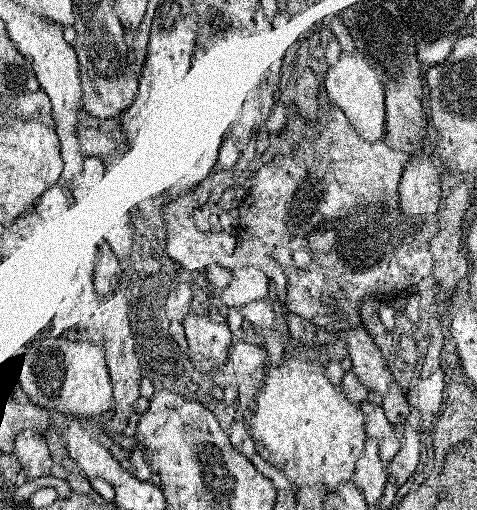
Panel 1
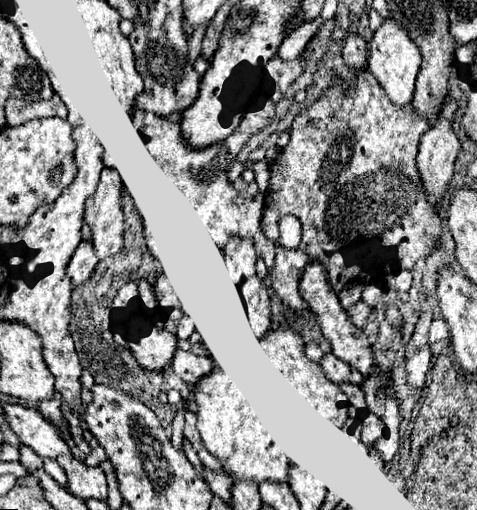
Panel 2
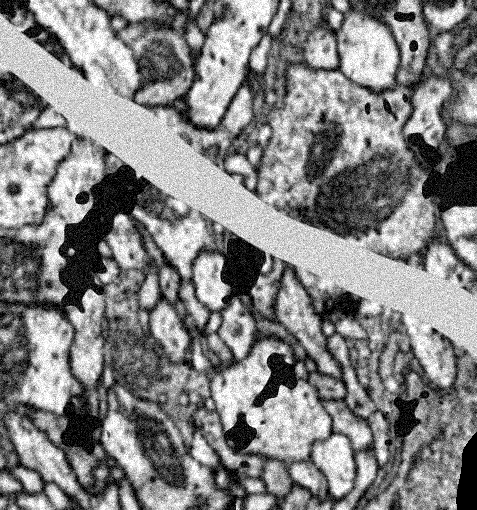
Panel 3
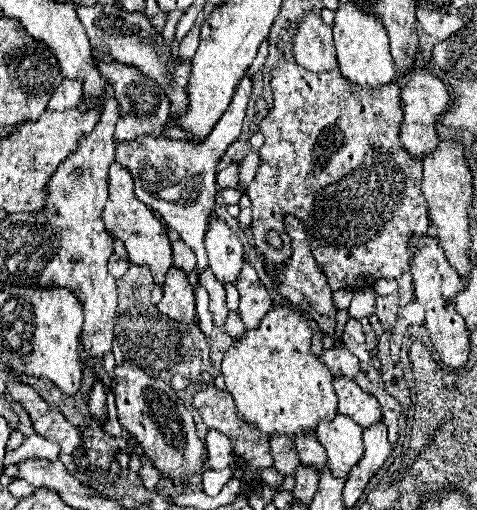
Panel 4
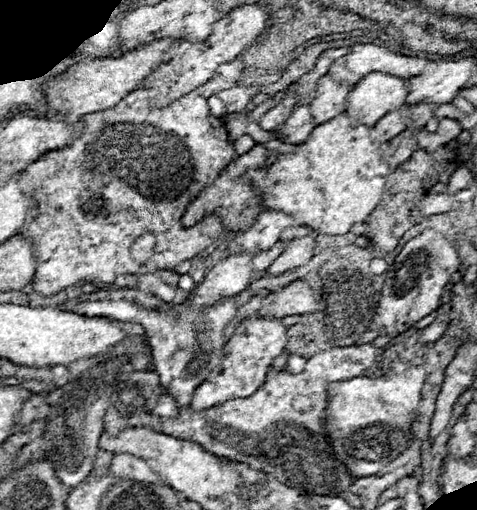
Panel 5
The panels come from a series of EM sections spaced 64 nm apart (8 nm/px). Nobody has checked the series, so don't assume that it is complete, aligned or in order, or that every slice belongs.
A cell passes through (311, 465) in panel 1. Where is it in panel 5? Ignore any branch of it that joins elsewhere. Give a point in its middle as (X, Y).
(334, 180)

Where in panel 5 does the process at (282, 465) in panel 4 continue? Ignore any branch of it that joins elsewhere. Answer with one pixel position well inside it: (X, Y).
(396, 151)

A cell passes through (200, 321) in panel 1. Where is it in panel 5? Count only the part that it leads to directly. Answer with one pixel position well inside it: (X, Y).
(297, 297)

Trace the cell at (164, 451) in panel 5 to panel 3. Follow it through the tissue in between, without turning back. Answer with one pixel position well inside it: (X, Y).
(11, 192)

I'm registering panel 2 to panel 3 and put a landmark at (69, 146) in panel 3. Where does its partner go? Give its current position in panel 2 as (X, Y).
(70, 134)

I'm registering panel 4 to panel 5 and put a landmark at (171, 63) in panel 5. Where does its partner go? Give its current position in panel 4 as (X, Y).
(442, 259)

